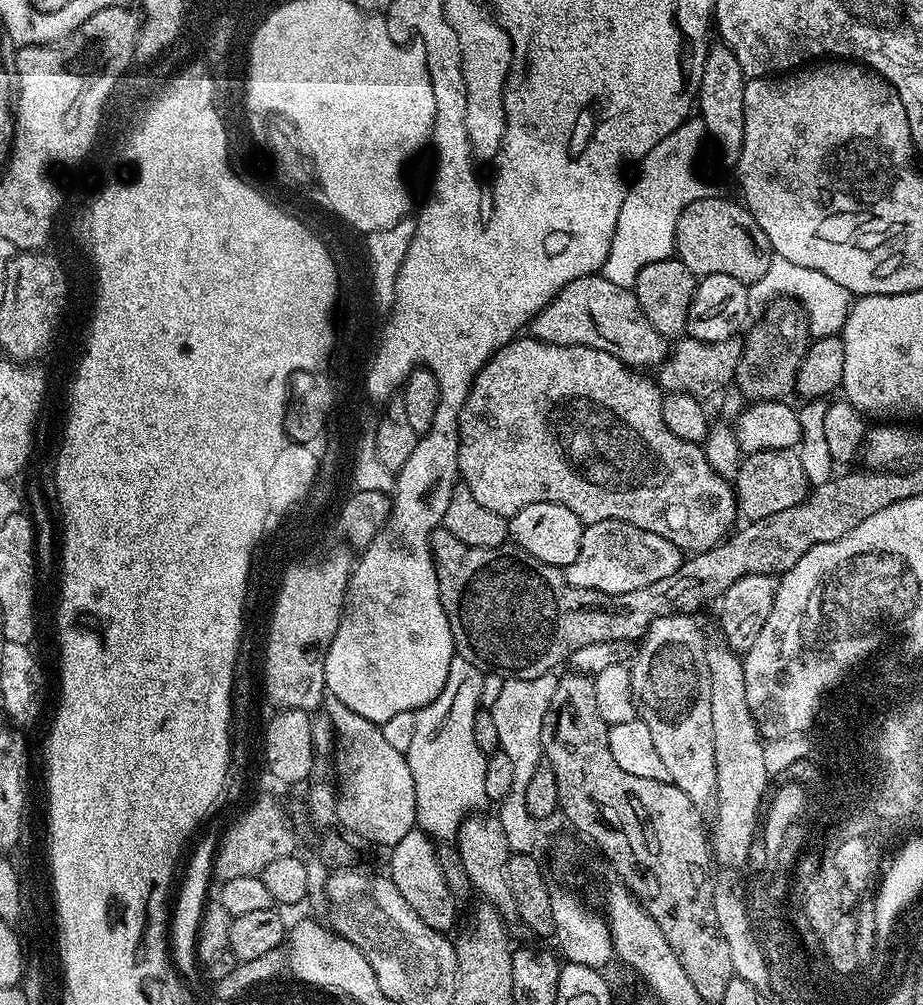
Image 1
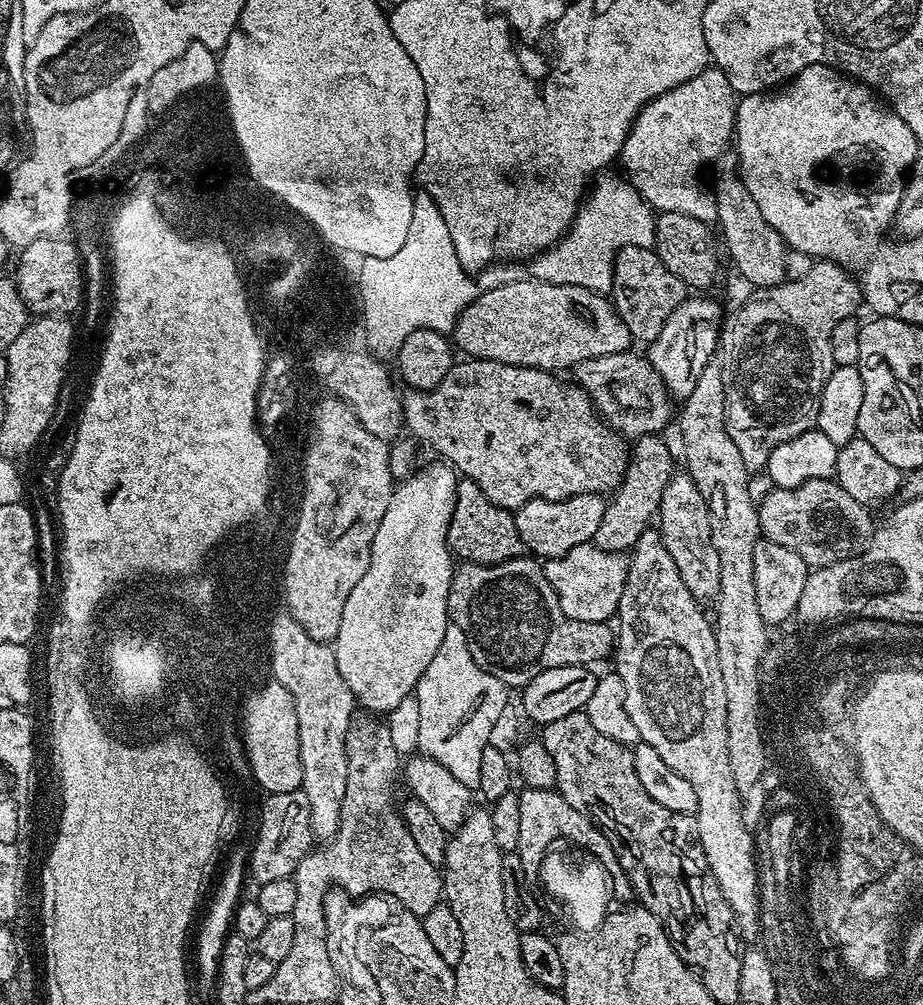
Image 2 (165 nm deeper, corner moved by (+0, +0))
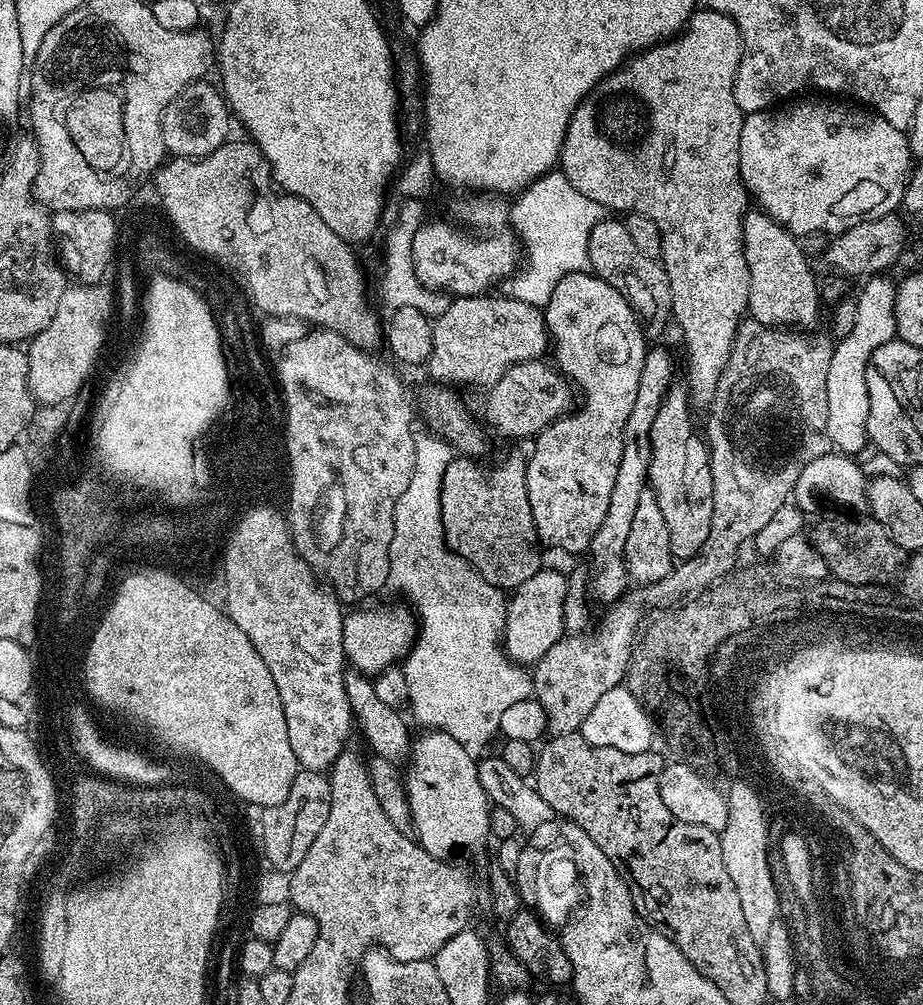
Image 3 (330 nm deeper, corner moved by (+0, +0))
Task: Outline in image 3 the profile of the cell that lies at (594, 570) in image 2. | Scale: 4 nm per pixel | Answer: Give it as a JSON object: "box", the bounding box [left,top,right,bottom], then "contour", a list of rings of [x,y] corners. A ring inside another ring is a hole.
{"box":[502,566,568,666],"contour":[[[548,566],[541,567],[534,578],[526,578],[511,593],[508,613],[504,623],[502,647],[509,660],[517,666],[532,666],[537,660],[561,640],[565,633],[563,624],[563,603],[566,600],[568,576],[555,572]]]}

